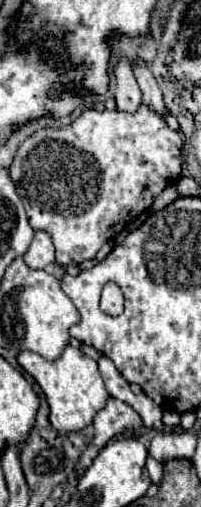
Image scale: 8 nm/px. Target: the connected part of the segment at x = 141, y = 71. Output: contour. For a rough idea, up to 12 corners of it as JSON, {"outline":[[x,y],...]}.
{"outline":[[137,62],[135,78],[143,104],[159,116],[169,114],[151,68]]}

